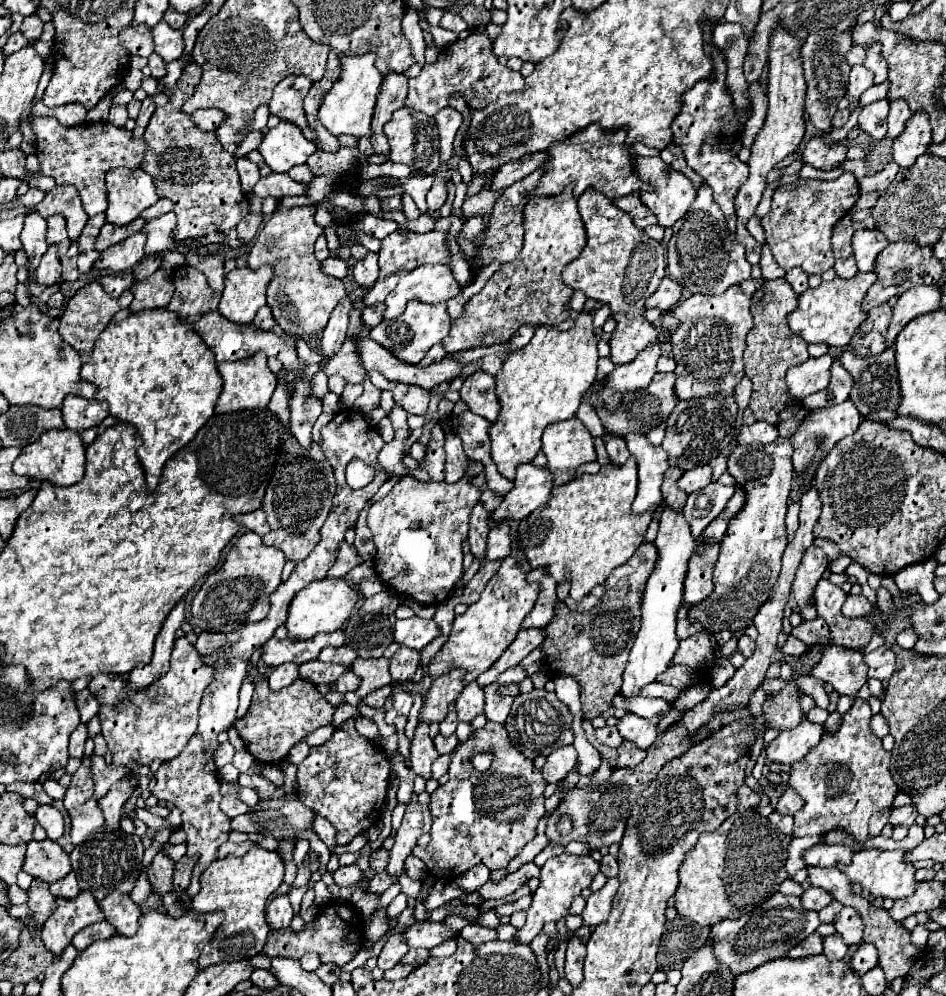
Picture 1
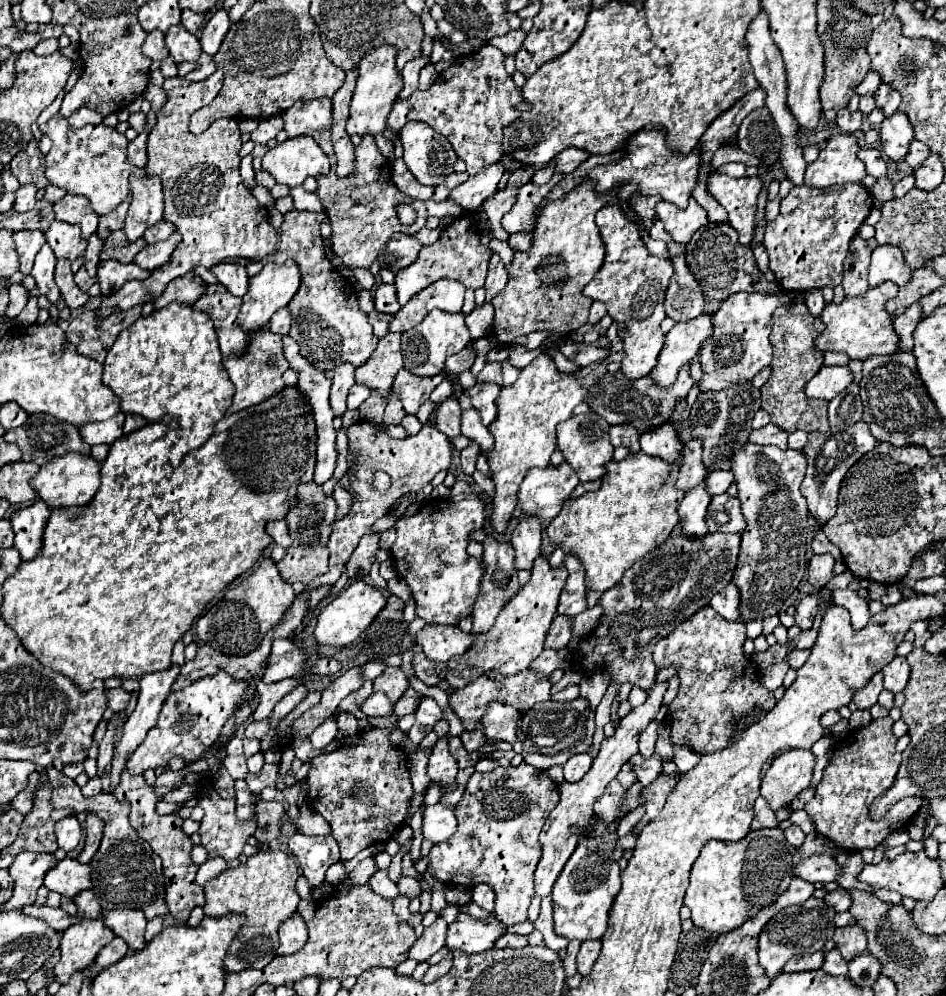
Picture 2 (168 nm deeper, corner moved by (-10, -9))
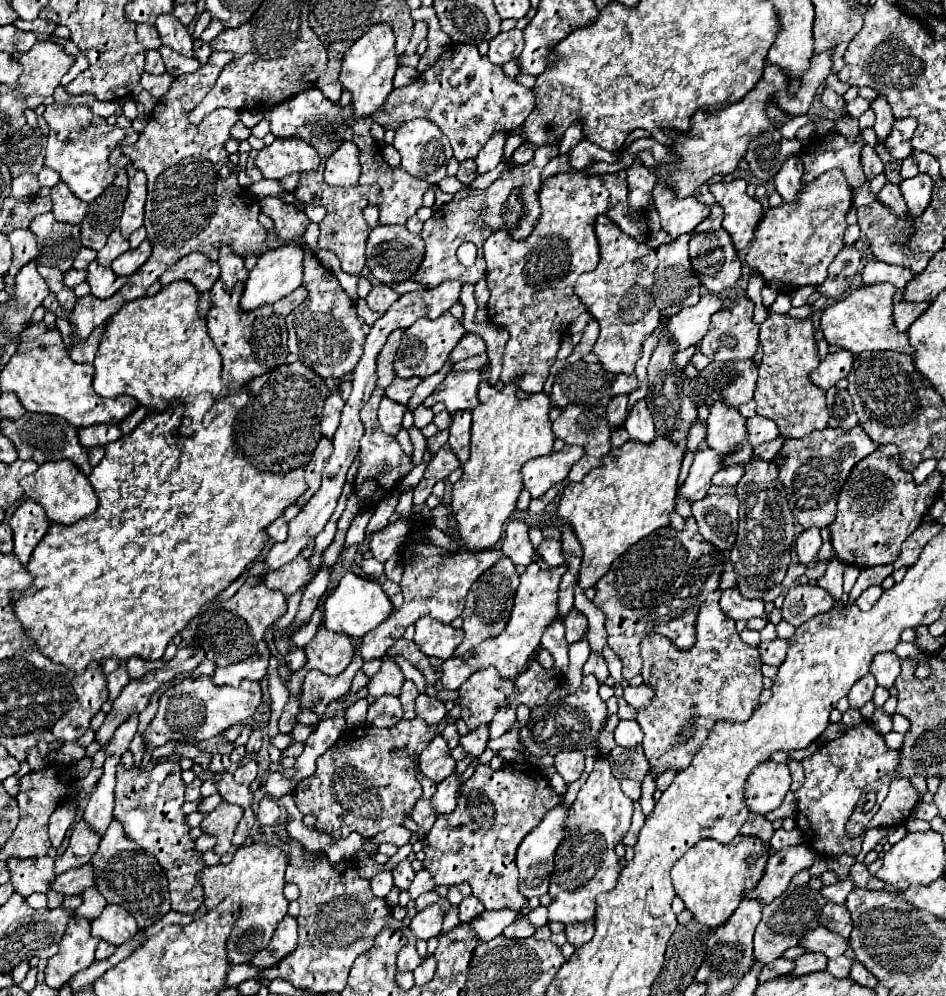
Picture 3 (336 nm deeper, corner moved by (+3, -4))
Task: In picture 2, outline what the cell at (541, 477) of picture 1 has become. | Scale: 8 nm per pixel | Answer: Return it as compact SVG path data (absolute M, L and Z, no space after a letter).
M568 463L546 469L530 469L518 491L518 507L524 515L552 519L562 511L578 483L580 479Z

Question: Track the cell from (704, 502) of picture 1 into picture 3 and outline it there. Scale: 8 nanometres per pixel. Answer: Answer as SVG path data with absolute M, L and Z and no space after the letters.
M713 494L693 502L693 518L697 520L699 532L709 540L723 556L723 574L719 590L737 588L737 572L729 560L729 548L733 548L739 524L739 500L735 494Z

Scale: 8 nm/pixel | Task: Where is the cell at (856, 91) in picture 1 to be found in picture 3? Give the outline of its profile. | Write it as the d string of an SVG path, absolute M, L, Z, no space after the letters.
M857 98L857 100L853 100L853 102L849 102L847 104L847 112L853 116L853 118L859 118L865 110L869 108L869 100L865 100L865 98Z

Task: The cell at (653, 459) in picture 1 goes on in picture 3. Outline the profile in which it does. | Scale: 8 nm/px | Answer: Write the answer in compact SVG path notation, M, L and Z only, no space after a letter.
M637 400L637 404L633 406L631 414L625 420L625 430L629 432L629 436L637 442L649 442L655 438L655 426L653 426L653 416L647 410L645 400Z

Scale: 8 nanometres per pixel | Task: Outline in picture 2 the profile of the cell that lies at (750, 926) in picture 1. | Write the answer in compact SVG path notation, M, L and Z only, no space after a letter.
M810 897L802 905L792 905L782 911L778 911L762 929L758 937L758 961L762 963L762 969L768 977L776 977L782 967L792 959L806 953L816 953L824 947L828 939L834 935L834 911L824 905L822 899Z

